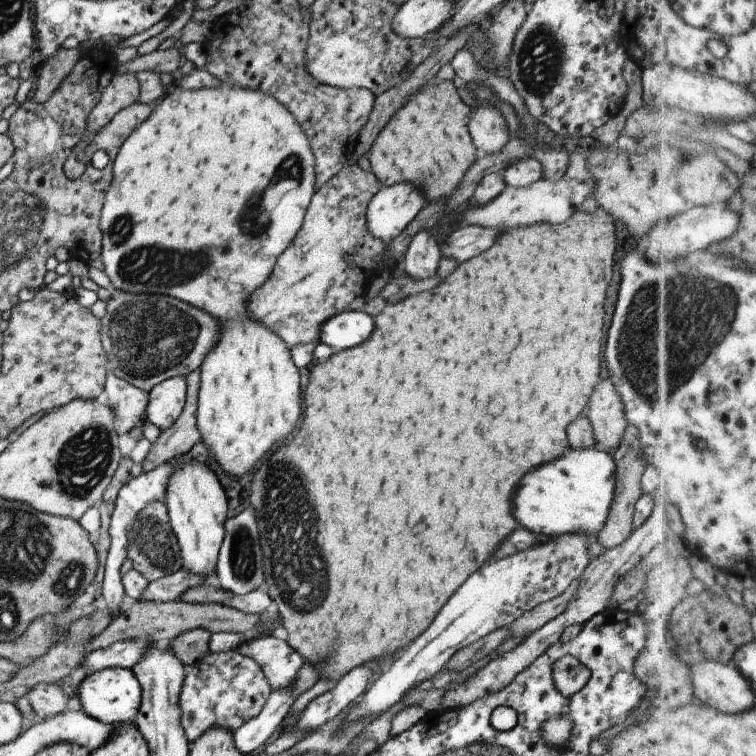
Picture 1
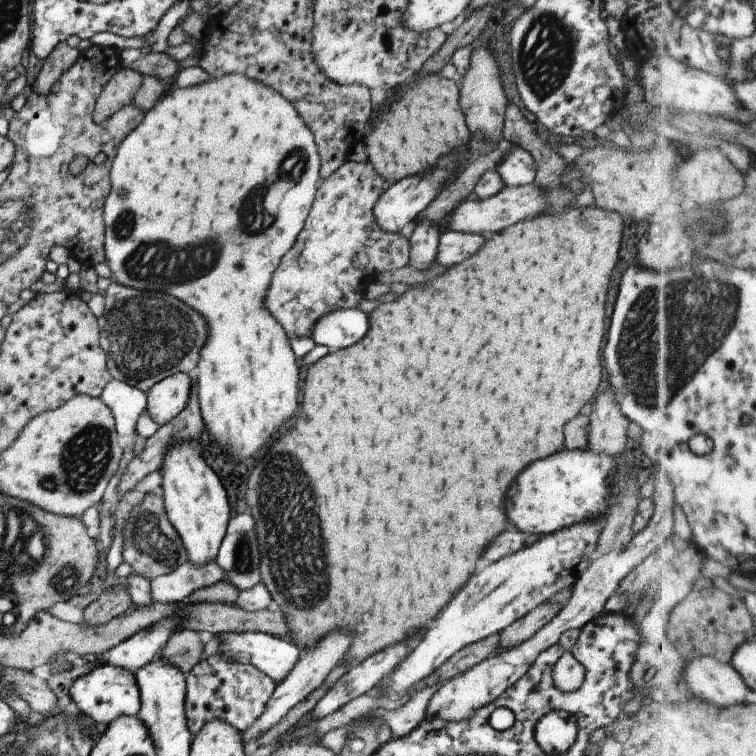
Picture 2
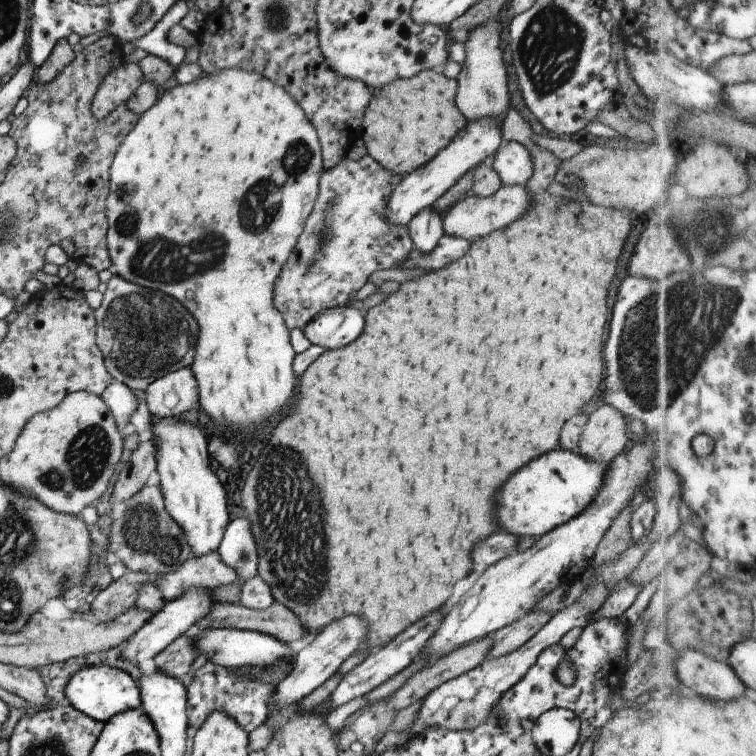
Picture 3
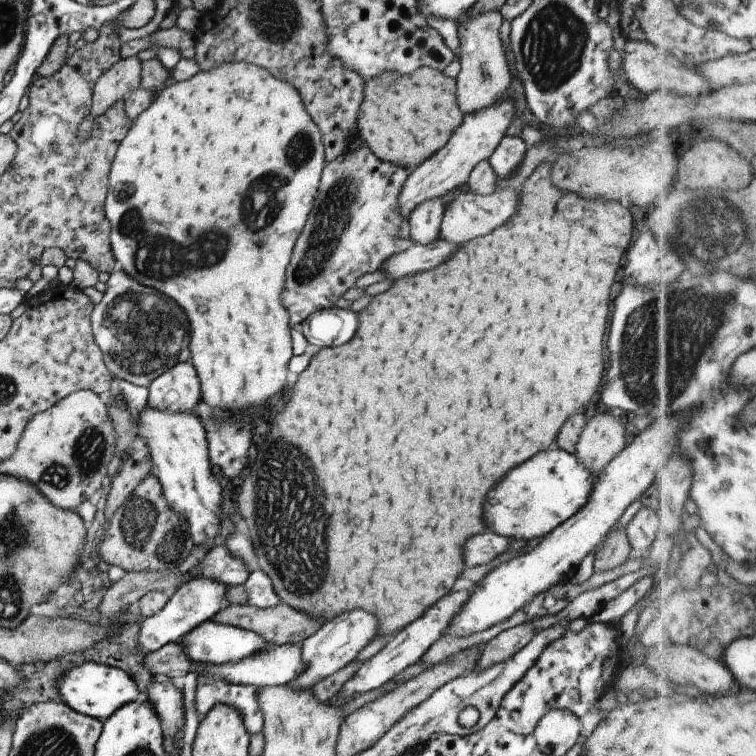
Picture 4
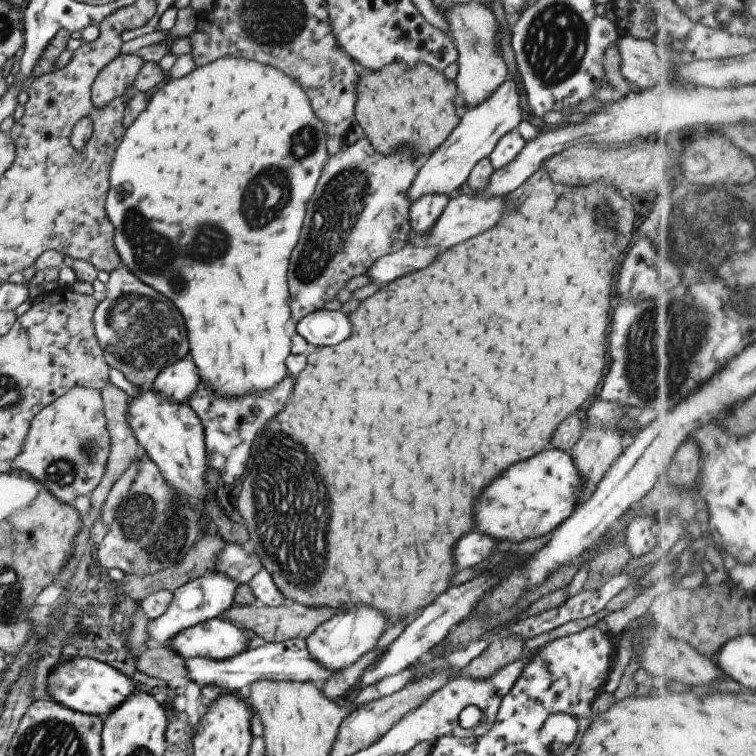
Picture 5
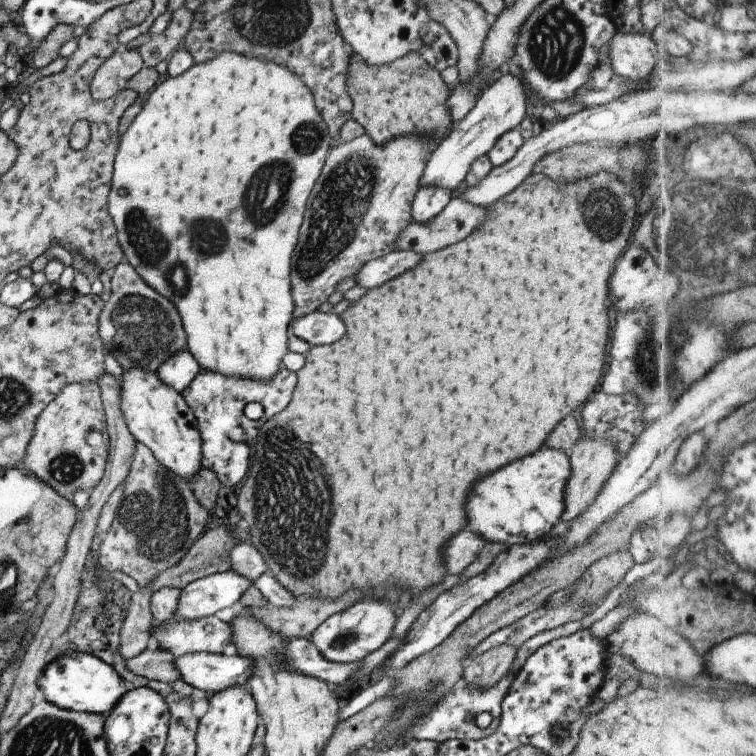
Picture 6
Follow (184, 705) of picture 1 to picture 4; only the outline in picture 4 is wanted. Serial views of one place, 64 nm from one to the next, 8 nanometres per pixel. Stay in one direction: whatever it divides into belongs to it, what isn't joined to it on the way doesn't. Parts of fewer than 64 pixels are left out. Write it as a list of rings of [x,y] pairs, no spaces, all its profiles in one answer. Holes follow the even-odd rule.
[[[197,674],[194,706],[200,720],[214,708],[214,704],[226,704],[240,712],[242,720],[251,735],[263,730],[262,709],[258,706],[258,687],[244,684],[230,684],[222,678]]]

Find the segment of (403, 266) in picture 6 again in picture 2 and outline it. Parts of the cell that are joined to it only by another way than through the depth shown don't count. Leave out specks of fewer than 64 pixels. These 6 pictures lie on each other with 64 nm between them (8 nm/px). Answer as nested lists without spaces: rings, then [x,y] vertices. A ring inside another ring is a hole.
[[[448,230],[440,235],[436,260],[442,266],[454,266],[454,264],[474,256],[474,252],[484,242],[486,242],[484,236],[478,236],[478,234],[460,234],[459,232]]]

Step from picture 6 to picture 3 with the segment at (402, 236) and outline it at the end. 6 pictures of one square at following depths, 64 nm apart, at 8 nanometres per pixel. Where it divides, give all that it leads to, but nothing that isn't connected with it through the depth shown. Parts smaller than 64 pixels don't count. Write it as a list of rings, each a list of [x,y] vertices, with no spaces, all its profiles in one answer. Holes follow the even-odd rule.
[[[502,185],[494,194],[487,197],[469,193],[448,208],[448,214],[443,220],[443,231],[448,236],[466,238],[466,240],[482,238],[494,230],[506,228],[510,222],[526,214],[530,206],[532,206],[532,196],[525,185]]]

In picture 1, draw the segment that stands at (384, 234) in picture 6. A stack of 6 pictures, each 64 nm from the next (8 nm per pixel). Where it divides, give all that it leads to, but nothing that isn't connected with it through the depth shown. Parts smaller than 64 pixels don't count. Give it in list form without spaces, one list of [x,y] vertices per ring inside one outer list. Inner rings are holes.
[[[345,164],[336,176],[332,176],[317,189],[312,196],[308,212],[304,217],[302,228],[298,231],[294,242],[276,261],[276,266],[262,288],[252,292],[248,300],[248,319],[262,324],[266,328],[278,332],[278,336],[286,342],[292,352],[296,344],[310,344],[318,339],[318,330],[322,324],[337,313],[350,310],[363,310],[368,301],[369,282],[379,272],[392,271],[402,266],[402,260],[387,255],[384,251],[391,242],[382,242],[368,232],[366,211],[370,200],[384,186],[372,171],[363,170],[358,164]]]

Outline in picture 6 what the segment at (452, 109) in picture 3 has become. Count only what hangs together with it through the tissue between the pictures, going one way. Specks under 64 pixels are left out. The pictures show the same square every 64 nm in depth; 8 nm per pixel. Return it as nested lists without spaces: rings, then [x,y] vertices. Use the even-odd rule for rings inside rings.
[[[410,52],[390,64],[374,66],[352,53],[348,72],[348,94],[352,100],[353,119],[364,128],[374,144],[386,144],[388,140],[404,134],[423,134],[443,141],[452,129],[450,110],[446,100],[452,92],[442,76],[416,52]]]

